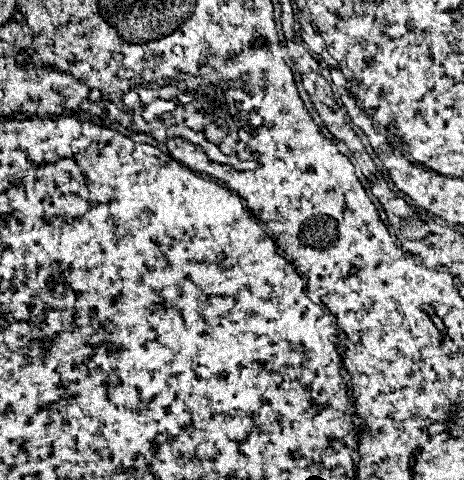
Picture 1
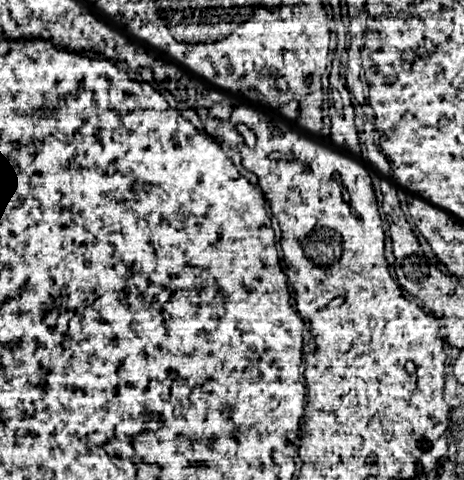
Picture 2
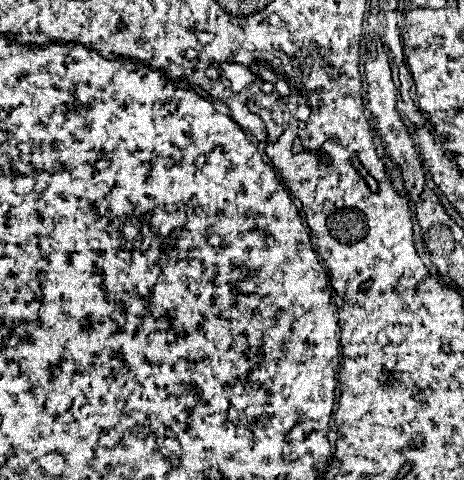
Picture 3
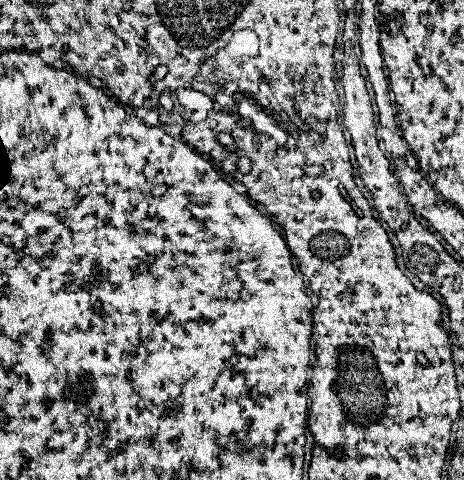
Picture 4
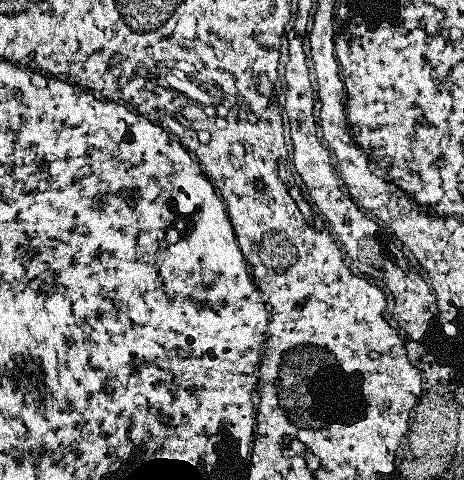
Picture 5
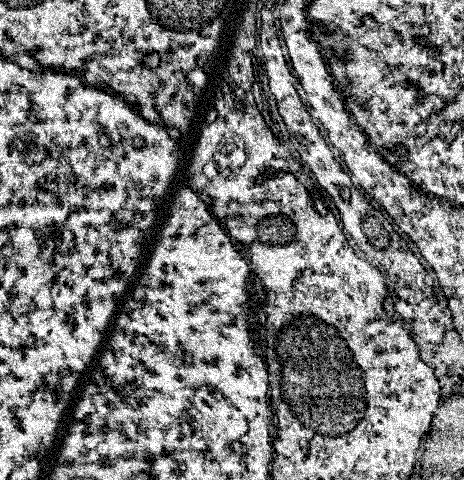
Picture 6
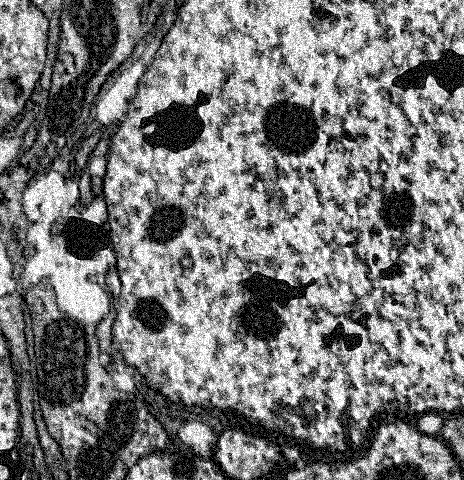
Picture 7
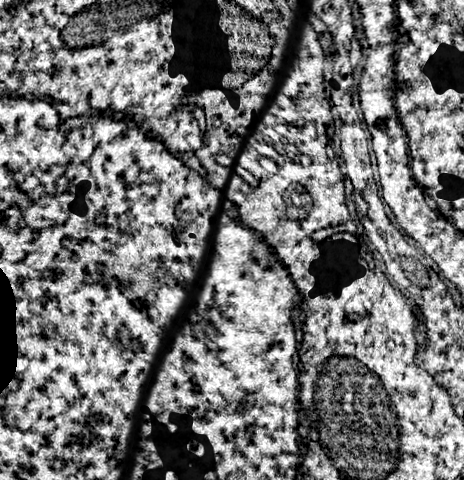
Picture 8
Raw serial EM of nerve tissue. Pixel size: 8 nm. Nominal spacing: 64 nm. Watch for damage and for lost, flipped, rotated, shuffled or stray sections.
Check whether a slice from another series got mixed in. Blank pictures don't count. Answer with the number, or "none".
7

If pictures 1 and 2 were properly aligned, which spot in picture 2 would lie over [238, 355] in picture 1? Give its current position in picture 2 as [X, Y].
[212, 344]

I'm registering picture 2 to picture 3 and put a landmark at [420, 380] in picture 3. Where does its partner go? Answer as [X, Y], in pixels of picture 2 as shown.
[381, 400]

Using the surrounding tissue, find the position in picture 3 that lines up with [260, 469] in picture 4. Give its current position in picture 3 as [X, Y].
[280, 456]

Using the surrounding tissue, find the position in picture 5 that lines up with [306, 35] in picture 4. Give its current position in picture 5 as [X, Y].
[252, 29]

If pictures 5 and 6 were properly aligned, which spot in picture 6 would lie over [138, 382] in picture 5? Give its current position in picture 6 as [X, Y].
[143, 382]

